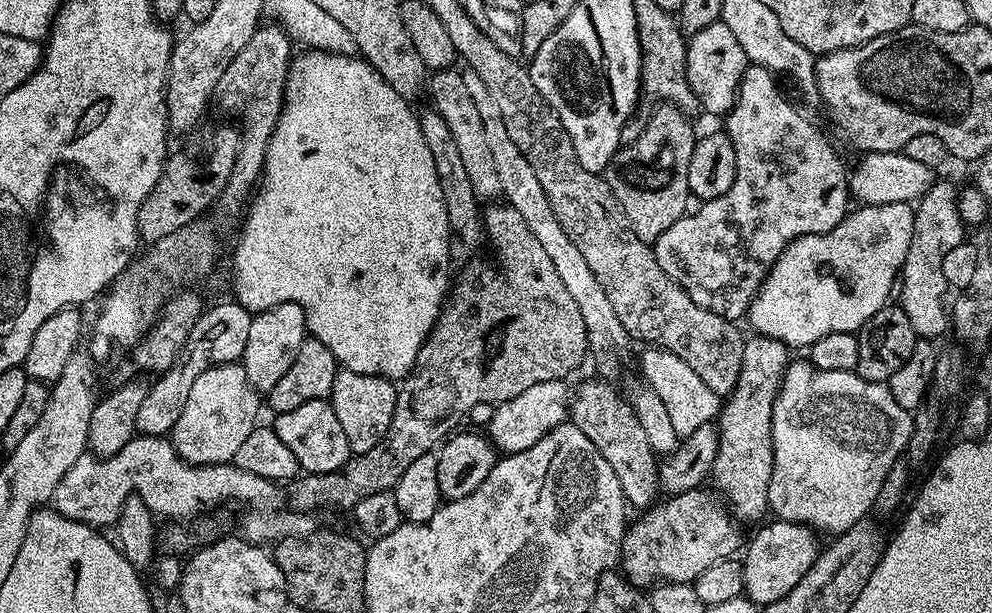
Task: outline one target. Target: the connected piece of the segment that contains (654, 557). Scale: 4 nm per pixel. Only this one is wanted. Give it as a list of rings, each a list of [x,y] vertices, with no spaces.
[[[695,488],[677,496],[669,495],[665,504],[662,502],[650,508],[648,513],[641,515],[644,516],[641,520],[633,524],[631,521],[625,527],[624,540],[620,544],[620,560],[622,568],[624,564],[623,575],[629,584],[641,590],[655,585],[657,581],[692,584],[700,577],[702,570],[710,570],[714,562],[735,557],[741,551],[741,525],[711,491],[704,491]]]

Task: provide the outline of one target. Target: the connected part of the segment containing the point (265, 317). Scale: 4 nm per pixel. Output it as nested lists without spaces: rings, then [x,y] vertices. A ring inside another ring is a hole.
[[[282,302],[253,315],[250,322],[250,338],[246,338],[242,363],[246,370],[246,378],[257,393],[267,394],[282,379],[282,374],[290,370],[290,362],[294,362],[298,346],[302,346],[307,327],[302,306],[294,302]]]

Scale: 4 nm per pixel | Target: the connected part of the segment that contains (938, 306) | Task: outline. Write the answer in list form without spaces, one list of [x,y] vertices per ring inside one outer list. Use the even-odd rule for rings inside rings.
[[[937,179],[914,208],[916,221],[910,250],[906,250],[904,267],[898,277],[898,303],[920,338],[937,338],[950,328],[946,304],[944,308],[944,259],[951,254],[952,248],[959,246],[966,231],[957,208],[957,193],[957,186],[950,181]]]

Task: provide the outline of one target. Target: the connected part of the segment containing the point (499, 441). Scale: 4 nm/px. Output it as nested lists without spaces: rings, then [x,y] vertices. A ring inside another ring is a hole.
[[[564,380],[538,382],[538,386],[530,386],[530,390],[522,390],[518,398],[510,398],[506,402],[495,405],[491,409],[492,421],[488,424],[486,435],[492,441],[493,448],[500,454],[511,454],[530,450],[534,442],[538,442],[550,430],[565,423],[570,416],[570,388]]]

